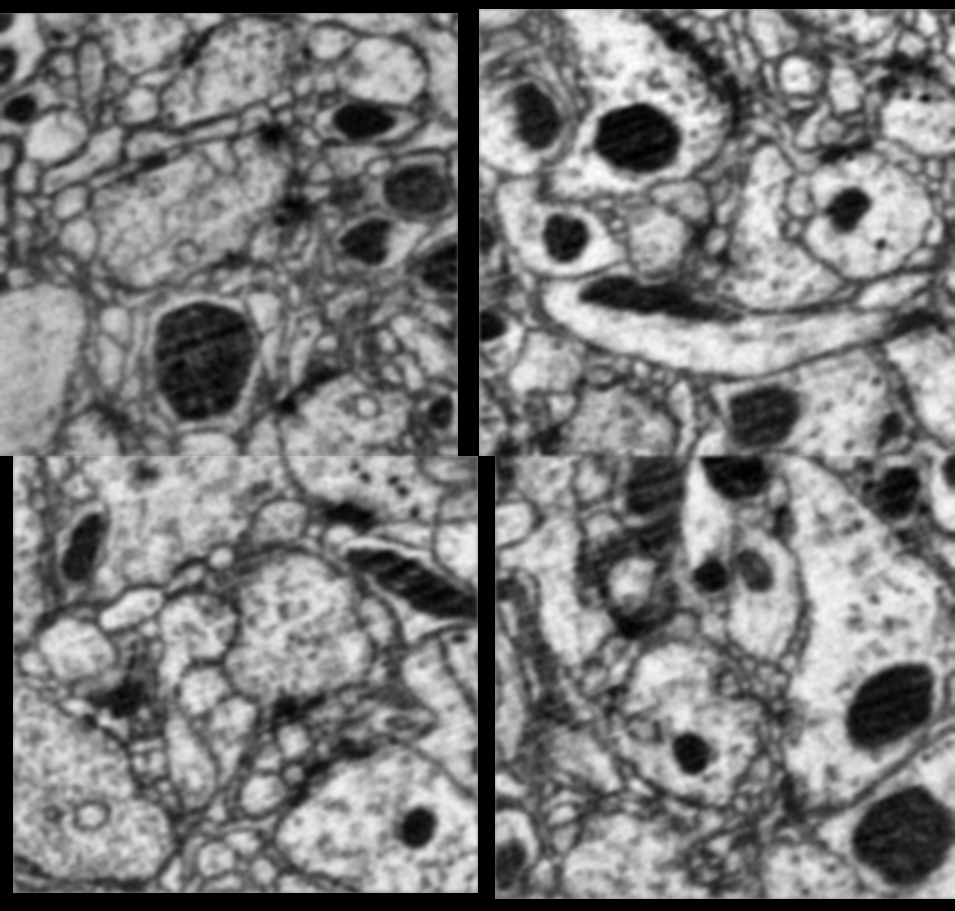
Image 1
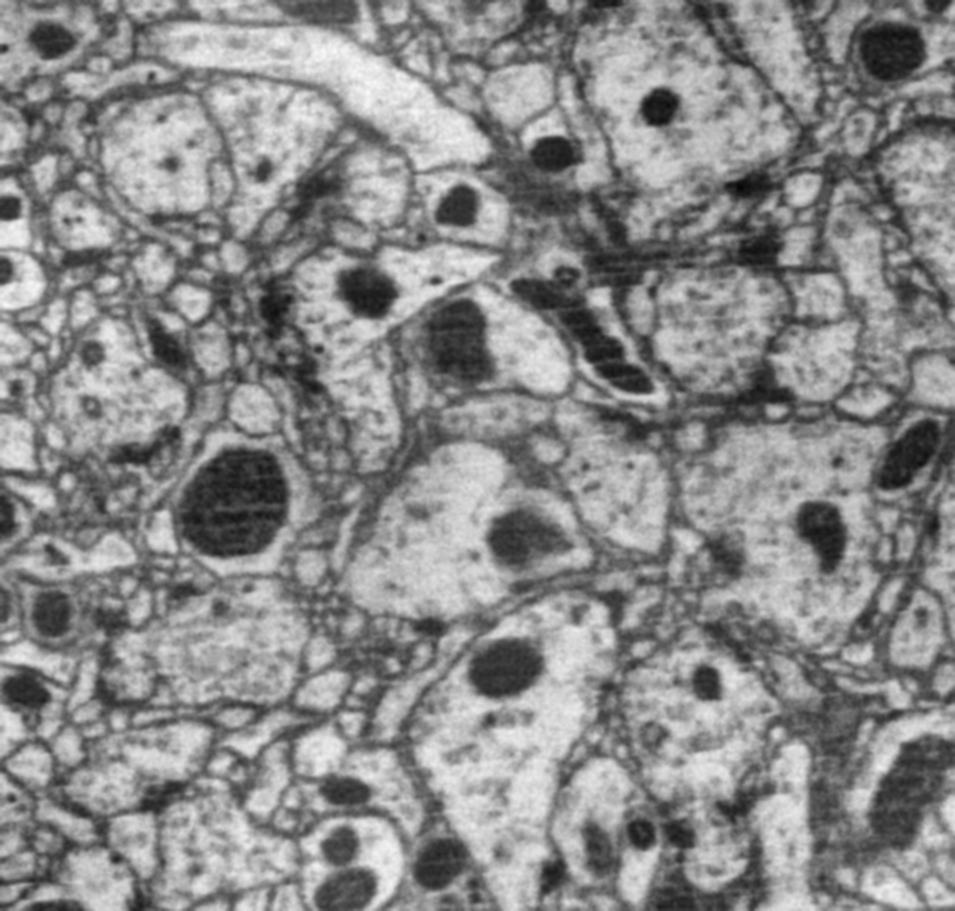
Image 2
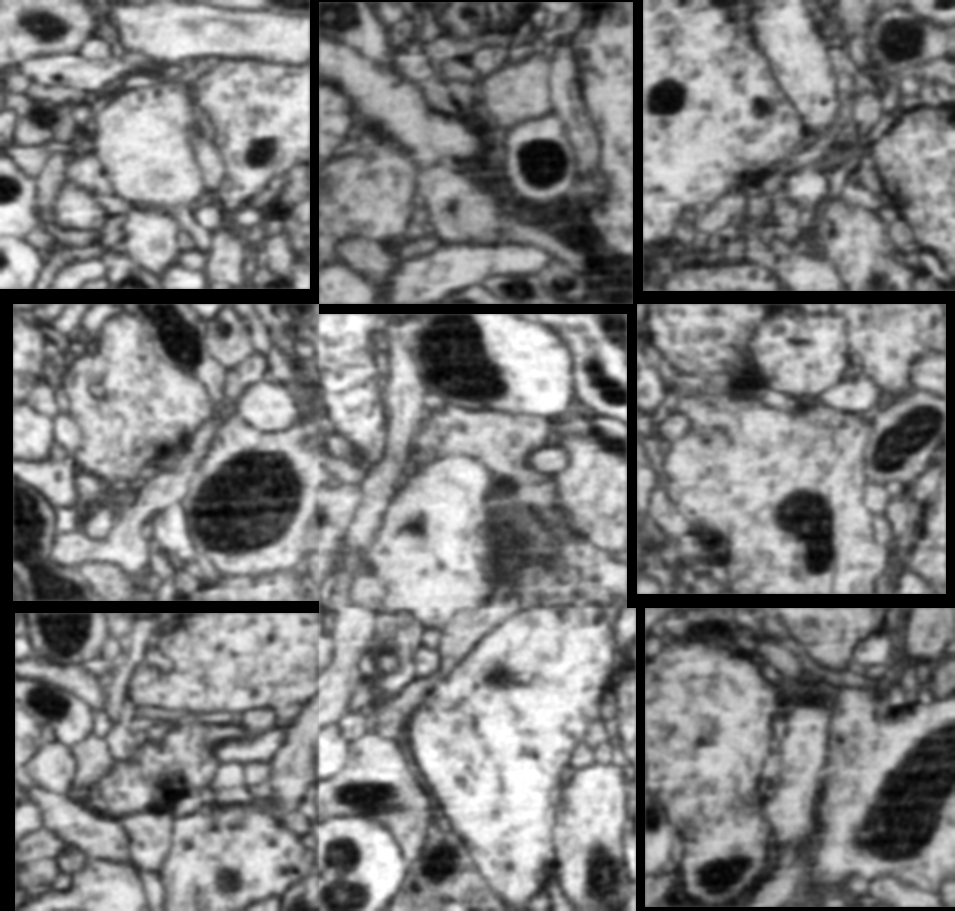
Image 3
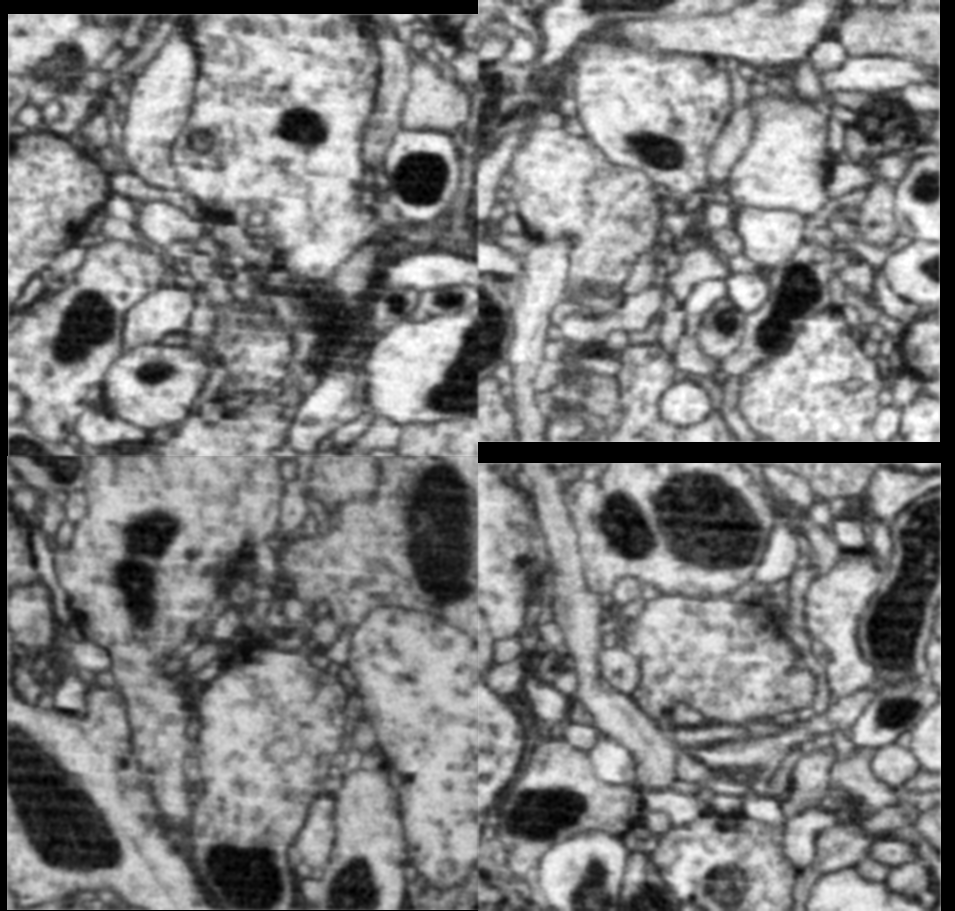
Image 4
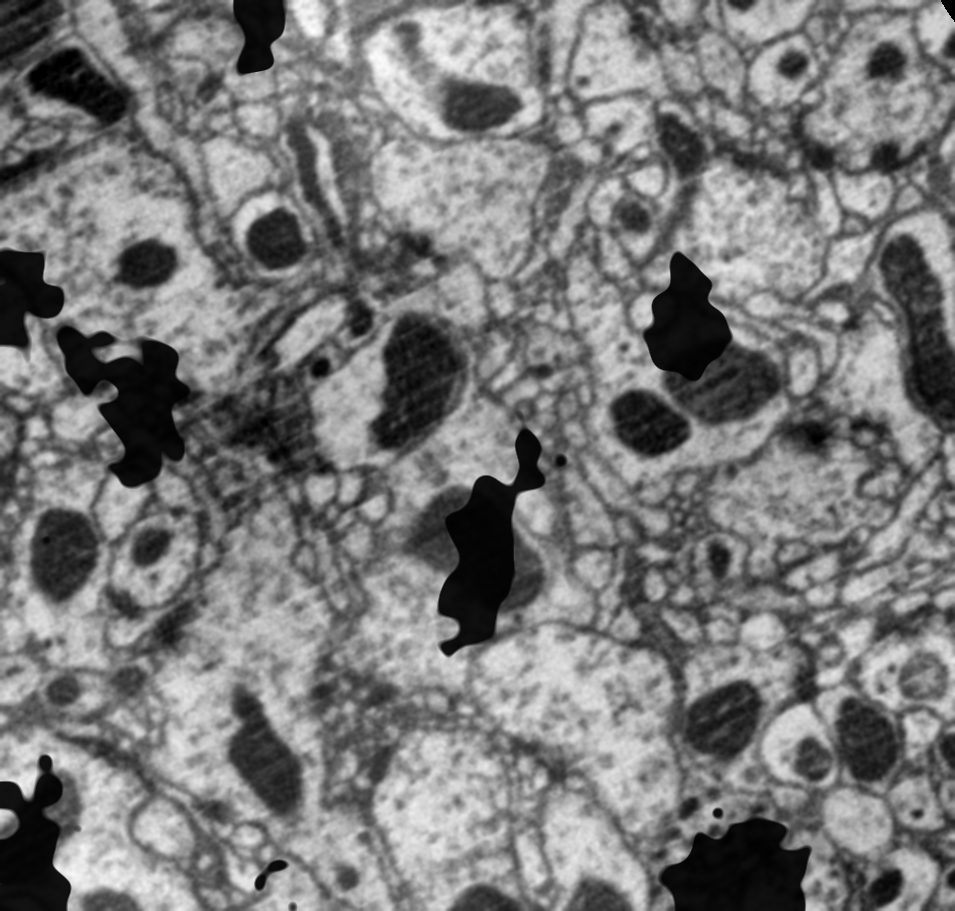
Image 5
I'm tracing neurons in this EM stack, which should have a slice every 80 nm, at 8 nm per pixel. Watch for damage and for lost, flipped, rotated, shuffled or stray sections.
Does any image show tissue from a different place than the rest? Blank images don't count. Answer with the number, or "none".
none

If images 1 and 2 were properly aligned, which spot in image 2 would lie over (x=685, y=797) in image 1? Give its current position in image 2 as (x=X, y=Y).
(x=724, y=633)

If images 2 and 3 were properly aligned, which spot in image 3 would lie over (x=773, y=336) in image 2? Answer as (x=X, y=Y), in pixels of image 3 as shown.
(x=763, y=322)

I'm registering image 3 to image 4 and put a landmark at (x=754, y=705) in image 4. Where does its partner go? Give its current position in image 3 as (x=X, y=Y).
(x=199, y=703)

